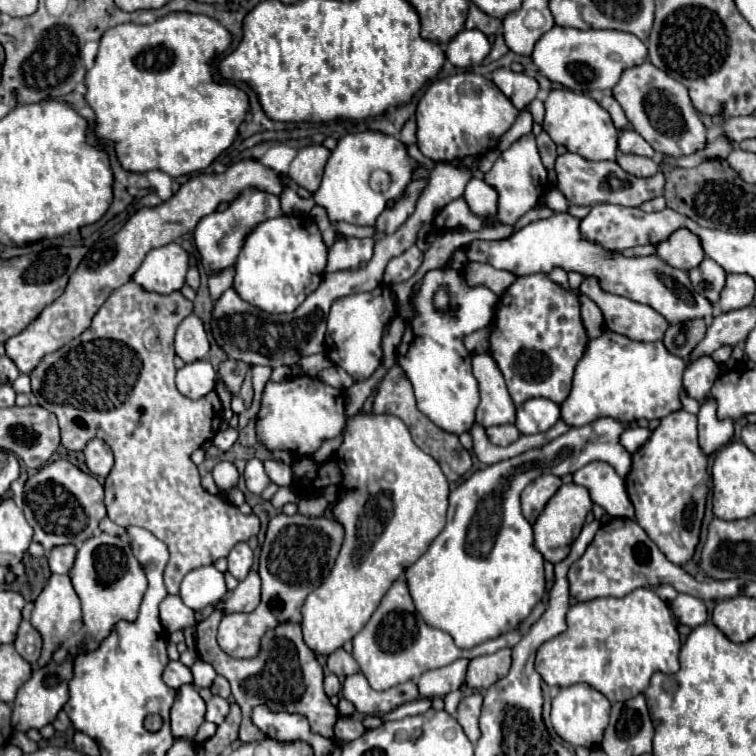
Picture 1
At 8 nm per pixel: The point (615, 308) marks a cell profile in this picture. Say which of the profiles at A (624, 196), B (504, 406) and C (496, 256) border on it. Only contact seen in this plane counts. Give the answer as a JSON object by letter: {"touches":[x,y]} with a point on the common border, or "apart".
{"A":"apart","B":"apart","C":{"touches":[628,298]}}

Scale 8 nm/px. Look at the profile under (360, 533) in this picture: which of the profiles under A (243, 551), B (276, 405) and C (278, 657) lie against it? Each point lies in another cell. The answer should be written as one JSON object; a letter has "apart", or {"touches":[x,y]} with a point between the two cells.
{"A":"apart","B":{"touches":[345,427]},"C":{"touches":[306,643]}}

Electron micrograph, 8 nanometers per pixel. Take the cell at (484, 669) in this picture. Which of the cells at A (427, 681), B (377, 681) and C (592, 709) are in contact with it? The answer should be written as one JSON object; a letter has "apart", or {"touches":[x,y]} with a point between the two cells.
{"A":{"touches":[465,673]},"B":{"touches":[491,653]},"C":"apart"}

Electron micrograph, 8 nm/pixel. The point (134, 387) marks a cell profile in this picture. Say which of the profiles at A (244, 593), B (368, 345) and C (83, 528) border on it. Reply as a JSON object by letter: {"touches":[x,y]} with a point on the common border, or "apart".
{"A":"apart","B":"apart","C":{"touches":[103,498]}}

